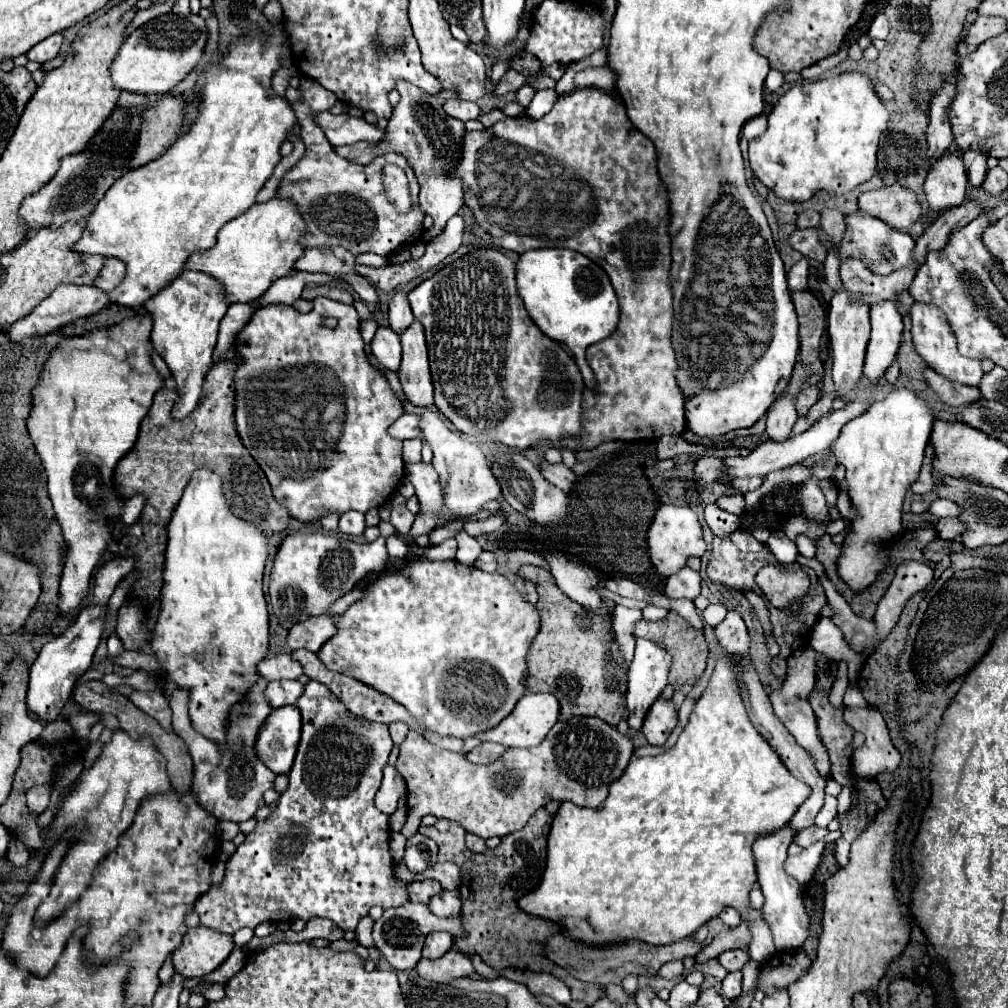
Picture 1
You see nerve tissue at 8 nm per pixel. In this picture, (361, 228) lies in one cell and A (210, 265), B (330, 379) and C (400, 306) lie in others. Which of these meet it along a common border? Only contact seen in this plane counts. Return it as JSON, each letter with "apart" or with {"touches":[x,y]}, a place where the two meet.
{"A":{"touches":[296,213]},"B":"apart","C":"apart"}

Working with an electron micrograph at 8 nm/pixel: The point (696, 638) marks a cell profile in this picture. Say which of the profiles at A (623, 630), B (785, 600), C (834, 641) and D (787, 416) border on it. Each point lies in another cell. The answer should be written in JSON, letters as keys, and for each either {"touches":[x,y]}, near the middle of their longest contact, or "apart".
{"A":{"touches":[634,627]},"B":"apart","C":"apart","D":"apart"}

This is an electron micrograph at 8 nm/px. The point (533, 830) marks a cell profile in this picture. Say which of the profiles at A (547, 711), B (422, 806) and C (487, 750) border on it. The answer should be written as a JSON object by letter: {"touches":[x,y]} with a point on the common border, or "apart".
{"A":"apart","B":{"touches":[527,821]},"C":"apart"}

